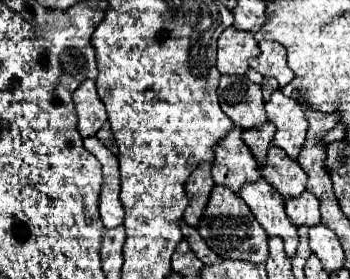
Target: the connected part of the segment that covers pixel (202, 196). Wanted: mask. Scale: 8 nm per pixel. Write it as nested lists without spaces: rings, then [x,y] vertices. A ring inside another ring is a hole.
[[[202,163],[186,181],[186,195],[188,195],[190,203],[186,207],[184,221],[192,227],[198,227],[198,221],[206,209],[206,201],[214,187],[210,169],[212,169],[212,163]]]

